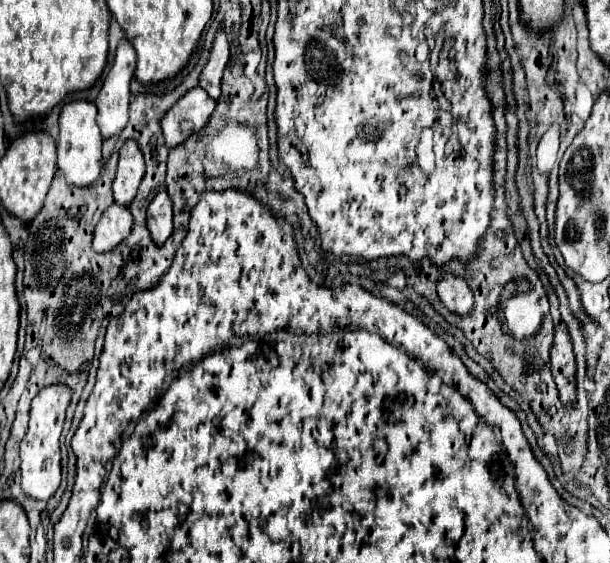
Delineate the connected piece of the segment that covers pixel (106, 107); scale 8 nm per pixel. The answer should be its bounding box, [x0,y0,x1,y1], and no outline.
[95,40,137,138]

